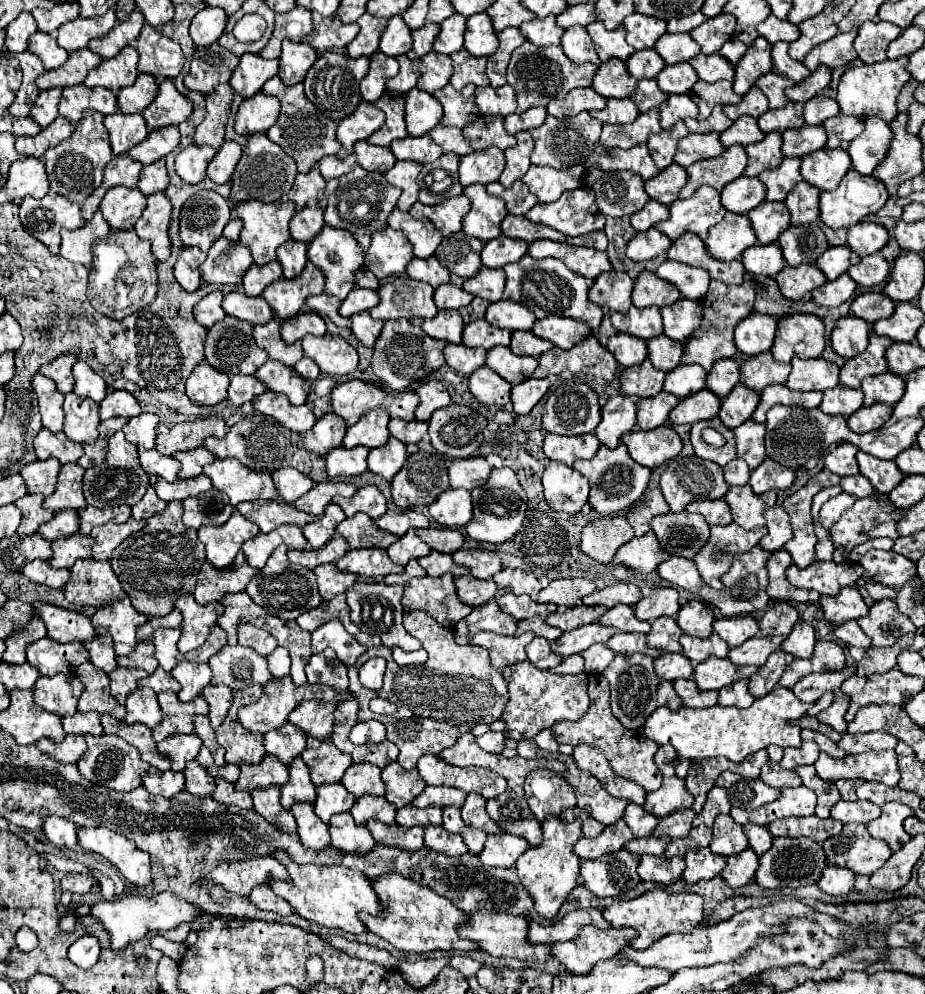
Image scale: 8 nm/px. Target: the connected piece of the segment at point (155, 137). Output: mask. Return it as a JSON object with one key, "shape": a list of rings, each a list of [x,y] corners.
{"shape":[[[166,126],[162,130],[152,130],[146,140],[136,144],[128,150],[128,156],[132,160],[138,160],[142,164],[152,164],[166,154],[170,154],[180,144],[180,132],[176,126]]]}

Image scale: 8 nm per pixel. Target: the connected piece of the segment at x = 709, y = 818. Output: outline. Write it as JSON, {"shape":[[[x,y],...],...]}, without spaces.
{"shape":[[[714,786],[710,792],[708,792],[708,800],[702,808],[700,814],[696,814],[694,818],[694,826],[708,826],[712,828],[714,820],[718,814],[728,814],[730,812],[730,802],[728,802],[728,796],[726,796],[726,790],[722,786]]]}

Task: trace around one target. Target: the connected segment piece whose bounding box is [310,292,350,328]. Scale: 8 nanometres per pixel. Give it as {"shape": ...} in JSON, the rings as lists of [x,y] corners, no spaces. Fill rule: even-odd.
{"shape":[[[318,294],[310,300],[310,306],[314,308],[314,312],[322,314],[322,316],[328,316],[336,326],[342,326],[342,328],[350,328],[350,318],[344,318],[338,314],[338,308],[340,308],[340,300],[330,296],[330,294]]]}

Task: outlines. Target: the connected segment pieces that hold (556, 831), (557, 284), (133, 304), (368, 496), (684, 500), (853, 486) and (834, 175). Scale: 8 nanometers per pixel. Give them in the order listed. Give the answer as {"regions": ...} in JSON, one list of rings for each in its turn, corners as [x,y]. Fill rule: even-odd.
{"regions":[[[[548,816],[542,824],[542,830],[544,830],[542,844],[528,848],[524,856],[518,858],[516,870],[522,886],[534,898],[534,908],[538,910],[538,914],[544,918],[554,918],[566,896],[578,884],[580,858],[574,854],[574,844],[582,836],[582,824],[578,824],[578,820],[564,822],[560,816]]],[[[526,254],[520,262],[506,264],[504,270],[506,270],[506,290],[502,296],[504,300],[512,300],[512,302],[520,302],[528,306],[536,314],[536,318],[546,318],[550,314],[556,314],[556,316],[588,322],[592,330],[600,326],[602,310],[588,300],[588,288],[592,286],[594,280],[578,276],[576,272],[566,268],[562,260],[556,260],[556,258],[534,260]]],[[[110,230],[106,238],[96,240],[88,280],[88,300],[98,312],[114,320],[130,316],[156,298],[156,280],[156,260],[150,242],[142,240],[134,230]]],[[[362,486],[352,498],[334,496],[332,502],[338,504],[348,518],[354,516],[356,512],[364,512],[372,520],[378,520],[386,512],[386,498],[376,486]]],[[[676,456],[674,460],[668,462],[668,468],[662,472],[660,476],[660,488],[664,492],[666,502],[670,504],[672,512],[682,512],[686,508],[686,504],[694,502],[694,500],[718,500],[724,498],[724,494],[728,492],[728,484],[724,480],[722,474],[722,466],[710,460],[702,460],[698,456]]],[[[856,474],[856,476],[846,476],[840,480],[840,486],[844,492],[856,496],[856,498],[866,498],[870,496],[870,492],[874,492],[872,484],[868,482],[868,478],[864,478],[862,474]]],[[[842,148],[816,150],[802,158],[802,178],[820,190],[834,190],[850,170],[850,154]]]]}

